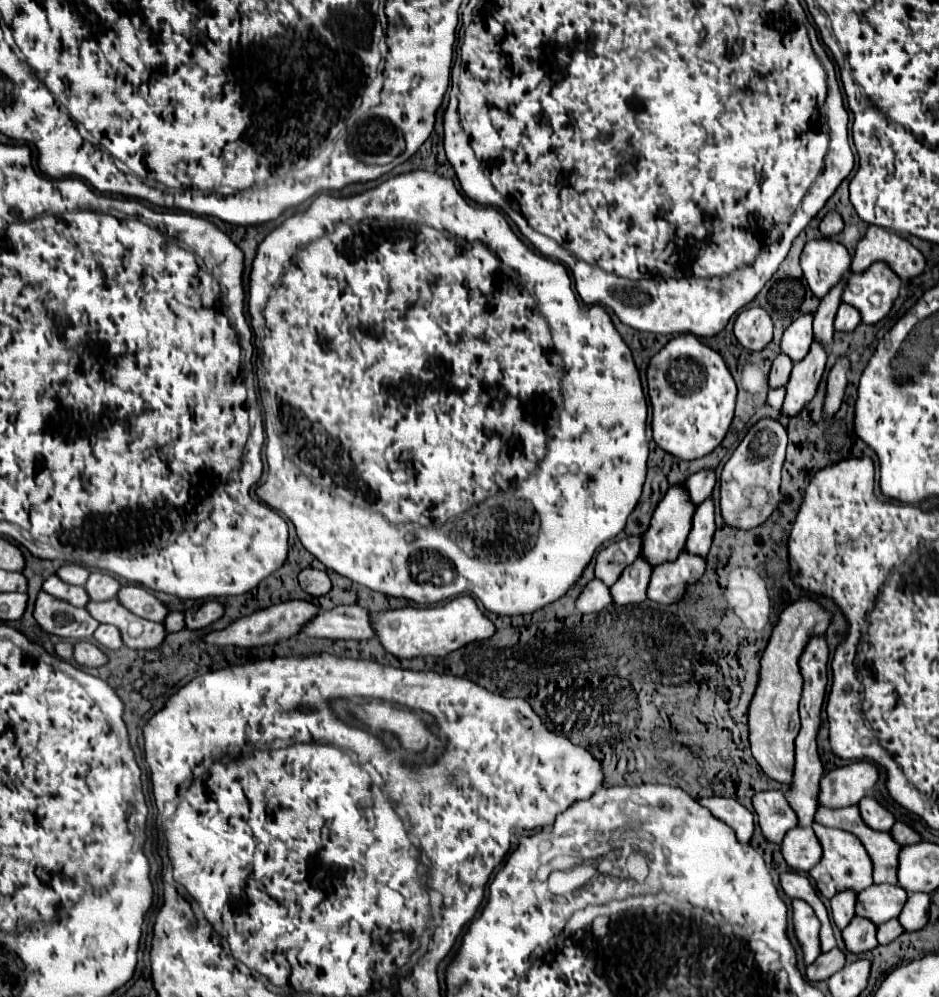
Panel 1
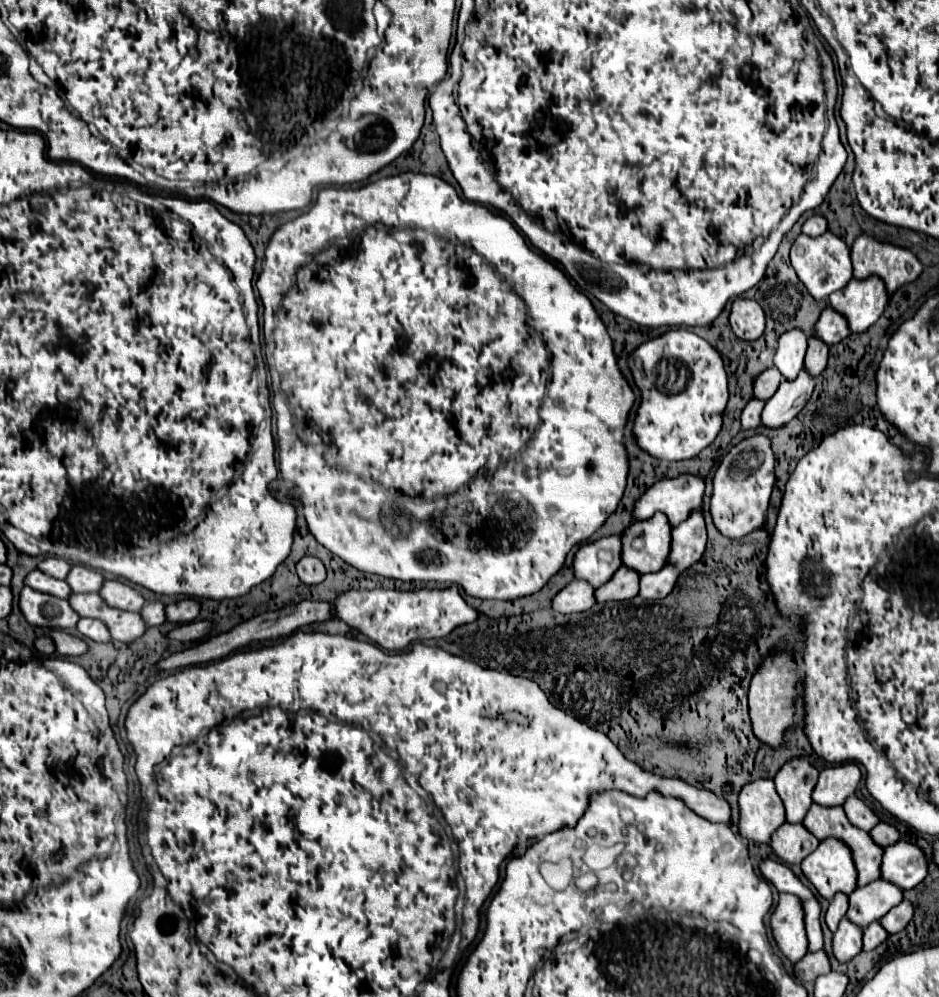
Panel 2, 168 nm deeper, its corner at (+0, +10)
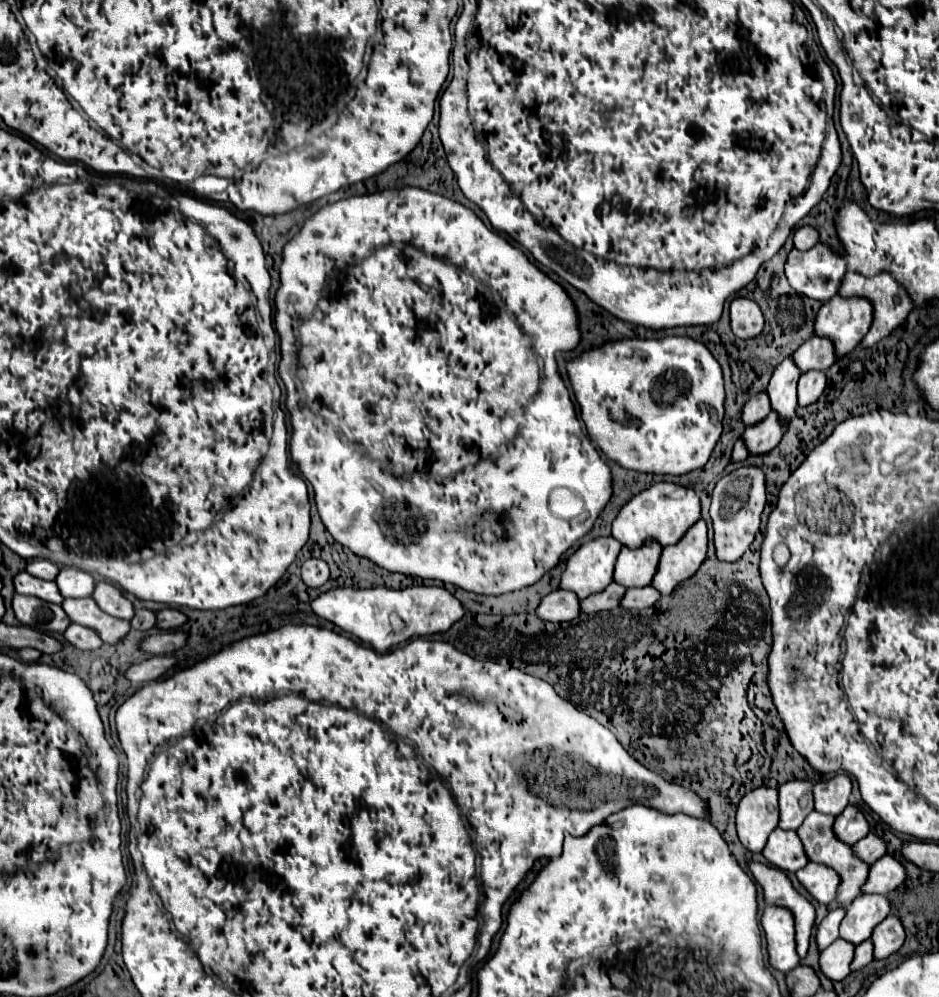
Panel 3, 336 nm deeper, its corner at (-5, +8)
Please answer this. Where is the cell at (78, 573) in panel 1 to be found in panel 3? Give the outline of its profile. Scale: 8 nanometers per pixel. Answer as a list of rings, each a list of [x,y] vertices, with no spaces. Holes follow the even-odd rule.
[[[33,560],[25,566],[25,572],[33,574],[35,578],[41,578],[41,580],[55,580],[55,576],[59,574],[59,568],[55,564],[51,564],[49,560]]]

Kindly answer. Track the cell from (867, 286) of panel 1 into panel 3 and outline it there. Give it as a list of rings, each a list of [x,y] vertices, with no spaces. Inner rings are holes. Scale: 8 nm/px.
[[[839,296],[825,302],[815,318],[813,334],[829,338],[837,356],[845,356],[867,334],[871,324],[871,306],[867,300],[839,300]]]

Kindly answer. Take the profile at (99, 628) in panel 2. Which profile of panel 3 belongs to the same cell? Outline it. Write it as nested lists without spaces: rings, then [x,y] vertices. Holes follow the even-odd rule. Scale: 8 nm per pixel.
[[[69,624],[69,628],[65,630],[63,636],[77,650],[97,650],[103,644],[103,640],[99,640],[99,636],[95,636],[95,632],[91,632],[89,628],[83,628],[79,624]]]

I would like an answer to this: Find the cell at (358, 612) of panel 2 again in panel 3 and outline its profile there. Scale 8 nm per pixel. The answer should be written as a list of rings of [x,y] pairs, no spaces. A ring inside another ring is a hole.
[[[411,586],[403,590],[389,590],[387,587],[369,588],[333,588],[329,592],[319,594],[311,602],[311,610],[341,630],[353,634],[361,642],[371,644],[377,652],[387,652],[391,646],[397,646],[413,636],[429,636],[437,632],[445,632],[457,622],[465,610],[457,598],[453,598],[445,588],[439,586]],[[391,614],[401,620],[401,630],[395,632],[391,626]]]

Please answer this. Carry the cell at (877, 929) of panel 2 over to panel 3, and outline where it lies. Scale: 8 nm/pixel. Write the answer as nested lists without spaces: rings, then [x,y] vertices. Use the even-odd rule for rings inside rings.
[[[865,940],[863,944],[859,944],[859,948],[855,948],[855,958],[853,958],[853,962],[851,962],[851,972],[857,972],[857,970],[865,968],[871,960],[873,960],[871,940]]]

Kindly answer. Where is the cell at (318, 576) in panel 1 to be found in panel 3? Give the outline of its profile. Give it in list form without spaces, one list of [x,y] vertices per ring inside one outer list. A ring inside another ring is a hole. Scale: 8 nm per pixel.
[[[309,558],[301,566],[301,578],[307,586],[319,588],[329,580],[329,566],[319,558]]]

